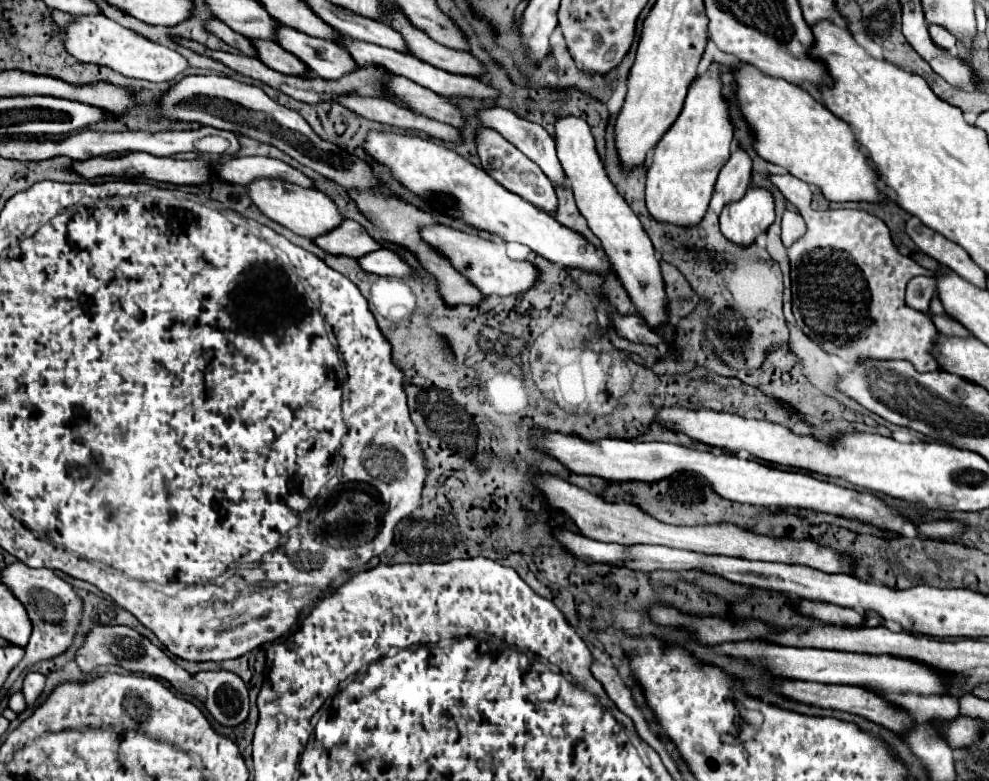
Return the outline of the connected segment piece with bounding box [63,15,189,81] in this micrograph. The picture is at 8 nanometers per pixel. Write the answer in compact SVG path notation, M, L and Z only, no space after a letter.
M85 15L75 17L73 23L67 25L67 33L63 35L65 47L71 55L75 55L83 63L99 63L107 65L127 77L147 79L147 81L171 81L181 75L189 63L177 51L151 41L131 29L121 27L119 23L107 19L105 15Z

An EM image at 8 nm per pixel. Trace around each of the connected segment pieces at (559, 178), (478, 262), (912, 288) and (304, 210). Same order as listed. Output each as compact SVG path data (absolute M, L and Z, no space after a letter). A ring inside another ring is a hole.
M493 107L479 113L485 127L499 131L509 143L513 143L521 153L535 161L541 171L553 181L553 185L567 185L565 171L557 161L557 149L553 137L537 123L517 117L513 111Z
M425 227L423 239L441 251L453 263L453 267L471 279L471 283L485 295L519 295L533 289L541 277L539 269L531 261L509 259L505 253L505 243L493 243L479 235L469 235L451 227Z
M923 275L913 277L907 283L907 303L909 303L909 307L925 311L933 293L935 293L935 285L937 285L937 279L933 279L933 277L923 277Z
M257 179L249 185L249 195L253 199L253 203L273 221L285 225L287 229L291 229L293 233L307 237L307 239L315 239L321 237L321 233L329 233L333 229L337 229L337 225L341 225L341 221L345 219L343 213L339 211L339 207L335 205L335 201L331 197L327 197L325 193L317 191L317 189L305 189L293 183L285 183L281 179Z

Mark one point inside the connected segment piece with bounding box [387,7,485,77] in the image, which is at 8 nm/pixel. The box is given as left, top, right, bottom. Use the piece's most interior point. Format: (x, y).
(422, 46)

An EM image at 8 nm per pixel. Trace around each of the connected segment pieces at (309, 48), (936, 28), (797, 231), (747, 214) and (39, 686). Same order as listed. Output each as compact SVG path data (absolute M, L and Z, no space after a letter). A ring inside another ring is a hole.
M285 25L277 31L277 43L297 55L321 79L345 77L345 73L353 73L357 69L353 57L333 41L317 39Z
M929 25L929 35L931 35L931 39L935 41L935 45L939 45L939 47L943 47L943 49L951 49L951 47L955 47L955 37L953 37L953 33L949 33L947 29L941 29L941 25Z
M785 211L783 215L783 245L789 247L797 237L805 235L805 219L797 211Z
M751 185L739 199L721 211L721 231L737 245L751 245L759 229L767 229L775 219L775 199L765 187Z
M29 673L29 675L25 677L25 683L23 683L23 695L25 695L27 707L33 707L33 705L37 703L39 695L43 693L45 681L47 681L47 677L43 677L41 673Z

